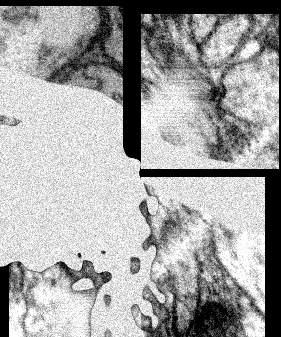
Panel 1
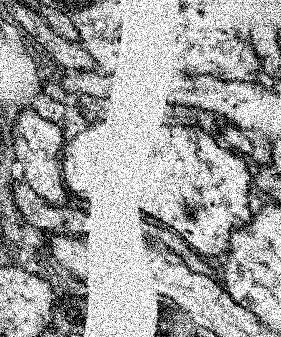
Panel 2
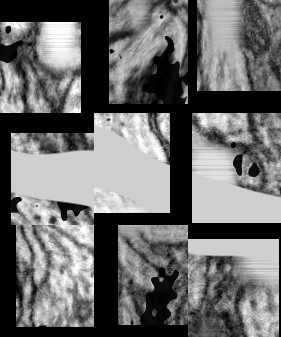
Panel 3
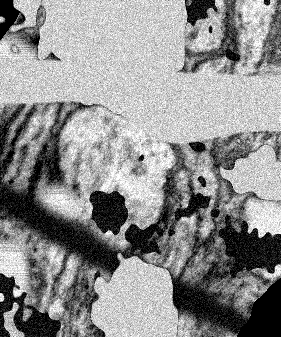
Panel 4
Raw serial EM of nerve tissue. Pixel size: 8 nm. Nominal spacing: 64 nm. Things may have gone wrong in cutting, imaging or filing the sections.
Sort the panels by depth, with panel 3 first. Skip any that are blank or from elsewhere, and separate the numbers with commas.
3, 2, 4, 1

